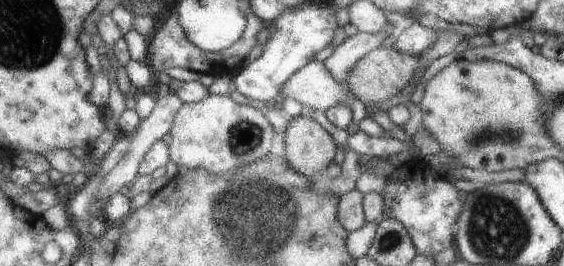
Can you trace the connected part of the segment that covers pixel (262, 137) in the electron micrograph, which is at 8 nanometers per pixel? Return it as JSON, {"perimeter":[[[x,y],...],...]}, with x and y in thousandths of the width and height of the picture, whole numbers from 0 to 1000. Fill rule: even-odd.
{"perimeter":[[[367,353],[351,383],[332,383],[312,432],[301,492],[301,598],[317,628],[360,628],[378,658],[468,594],[488,545],[491,492],[465,410],[420,387],[404,353]]]}

